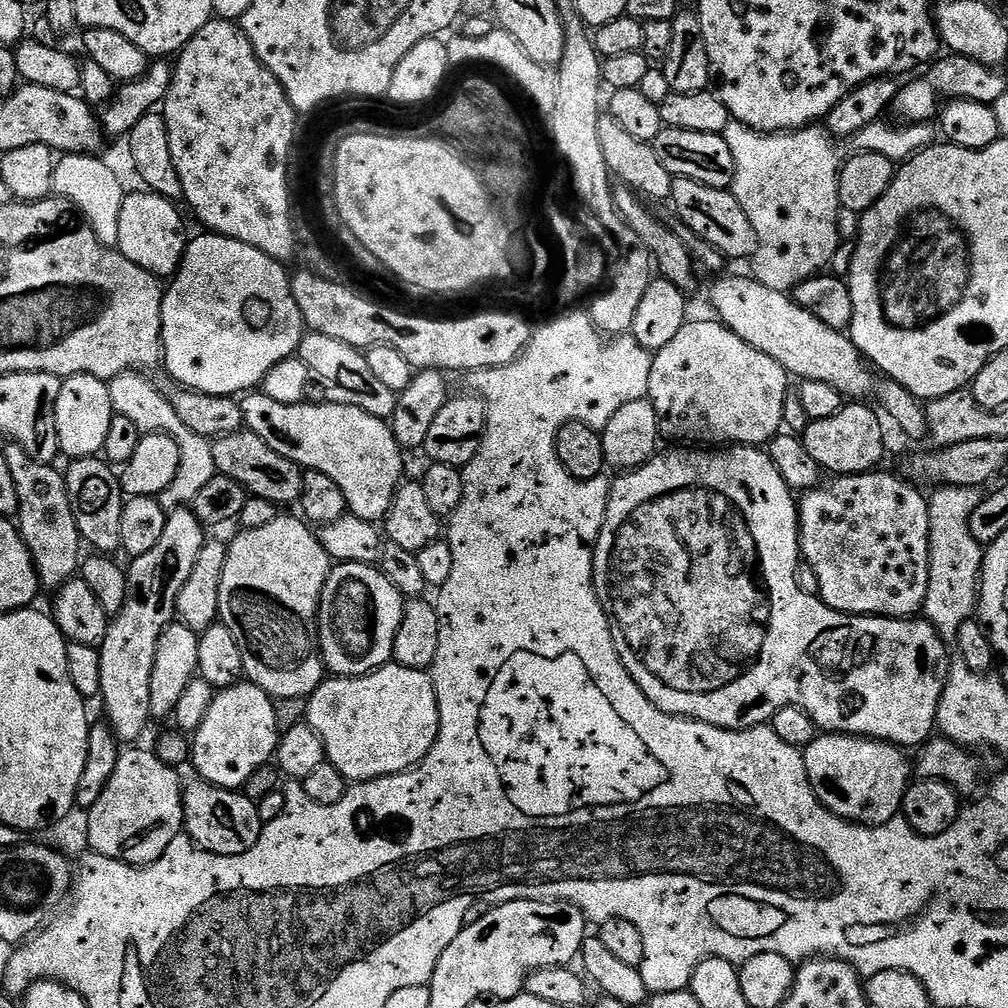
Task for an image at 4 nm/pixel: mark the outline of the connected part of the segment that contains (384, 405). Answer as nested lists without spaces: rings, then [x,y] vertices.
[[[308,330],[300,343],[298,359],[306,366],[315,391],[317,388],[327,403],[358,406],[366,410],[366,414],[374,414],[383,421],[387,421],[394,414],[397,393],[387,389],[371,372],[367,355],[361,349]]]

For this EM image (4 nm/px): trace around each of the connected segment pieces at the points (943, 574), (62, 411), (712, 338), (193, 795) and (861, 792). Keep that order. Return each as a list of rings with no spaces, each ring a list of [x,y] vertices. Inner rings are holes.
[[[937,487],[928,502],[928,585],[923,615],[944,638],[955,637],[964,620],[973,619],[978,608],[980,567],[985,549],[970,534],[970,514],[982,499],[980,488]]]
[[[70,376],[61,383],[58,402],[54,406],[54,426],[58,430],[60,450],[69,461],[87,456],[99,457],[106,446],[114,413],[108,381],[93,376]]]
[[[712,320],[685,322],[670,343],[652,357],[647,400],[654,406],[661,437],[684,446],[764,446],[781,431],[782,406],[790,391],[790,377],[770,354],[754,350],[738,334]]]
[[[193,779],[193,784],[183,789],[184,826],[183,831],[196,844],[210,854],[237,856],[246,854],[258,842],[262,821],[255,799],[251,800],[240,790],[219,788],[205,780]]]
[[[820,734],[803,749],[806,774],[818,802],[846,822],[875,826],[885,824],[901,815],[900,807],[910,783],[910,760],[897,745],[887,744],[884,740],[869,740],[862,736],[843,734]]]

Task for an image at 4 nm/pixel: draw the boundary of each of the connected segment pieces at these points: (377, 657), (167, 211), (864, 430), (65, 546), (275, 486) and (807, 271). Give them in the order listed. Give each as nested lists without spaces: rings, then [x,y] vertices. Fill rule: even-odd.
[[[337,563],[328,572],[320,595],[318,647],[325,669],[336,678],[366,676],[389,663],[405,603],[379,567]]]
[[[139,190],[124,197],[119,214],[119,242],[117,249],[140,268],[153,273],[158,278],[170,278],[183,260],[188,238],[184,236],[184,226],[175,203],[156,193]]]
[[[848,402],[838,414],[811,421],[802,433],[806,454],[810,454],[825,473],[832,472],[828,474],[857,476],[859,472],[873,471],[884,456],[884,428],[876,417],[877,409],[873,408],[867,408],[864,402]]]
[[[11,442],[5,443],[2,451],[6,454],[6,466],[10,466],[18,490],[18,531],[32,556],[39,587],[58,589],[77,575],[82,564],[80,531],[74,522],[74,510],[70,510],[70,498],[66,494],[61,469],[30,458],[26,450]]]
[[[241,430],[231,432],[225,436],[215,437],[211,441],[214,454],[214,466],[217,473],[229,476],[234,482],[240,483],[251,495],[266,498],[266,502],[277,506],[283,504],[295,505],[300,498],[300,491],[304,488],[304,478],[300,465],[282,458],[258,434]]]
[[[733,122],[726,126],[726,130],[722,135],[726,146],[730,146],[730,154],[734,154],[734,178],[732,179],[730,191],[742,206],[742,210],[746,210],[746,218],[750,218],[750,226],[754,226],[754,234],[756,235],[756,253],[750,257],[751,275],[758,282],[762,282],[762,286],[766,286],[770,290],[791,293],[803,280],[808,280],[812,276],[823,273],[831,265],[834,250],[838,250],[838,246],[842,243],[842,236],[840,236],[842,209],[840,195],[838,194],[842,160],[841,157],[836,157],[837,141],[820,126],[798,128],[795,132],[785,132],[783,134],[769,134],[767,132],[755,132],[750,126]]]

